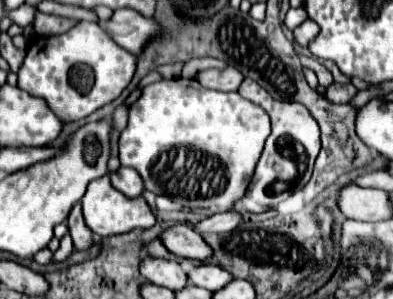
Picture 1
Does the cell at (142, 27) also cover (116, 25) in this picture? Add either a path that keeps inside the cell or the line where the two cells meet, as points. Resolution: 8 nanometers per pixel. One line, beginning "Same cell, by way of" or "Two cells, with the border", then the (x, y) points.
Same cell, by way of (130, 26)

